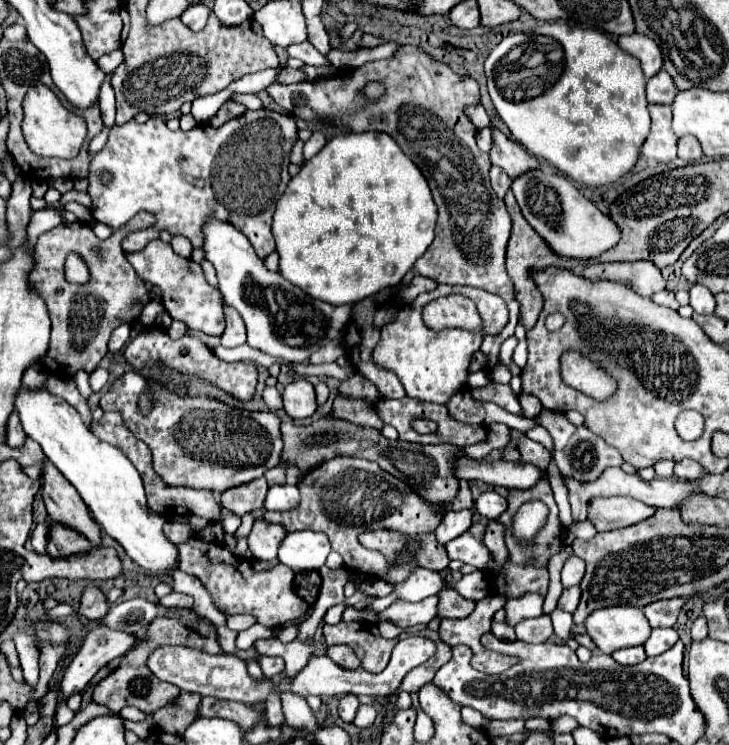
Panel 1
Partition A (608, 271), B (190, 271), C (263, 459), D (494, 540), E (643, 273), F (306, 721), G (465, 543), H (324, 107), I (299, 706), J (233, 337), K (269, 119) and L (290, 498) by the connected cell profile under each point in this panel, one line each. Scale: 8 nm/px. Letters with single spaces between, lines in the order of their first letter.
A E
B
C
D
F I
G
H
J
K
L

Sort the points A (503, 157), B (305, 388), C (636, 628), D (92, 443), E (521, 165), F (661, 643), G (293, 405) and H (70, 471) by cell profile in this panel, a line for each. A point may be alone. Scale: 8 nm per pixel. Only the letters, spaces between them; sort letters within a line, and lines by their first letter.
A E
B G
C
D H
F

